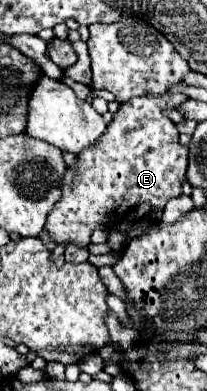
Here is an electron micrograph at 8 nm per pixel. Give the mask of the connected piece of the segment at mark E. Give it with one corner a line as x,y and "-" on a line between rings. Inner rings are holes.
169,91
161,97
135,97
119,107
105,135
77,157
77,169
67,169
61,181
63,197
45,223
55,243
87,247
91,243
91,231
97,225
107,225
111,213
123,215
145,201
149,201
151,207
163,209
171,197
181,195
181,183
187,171
187,149
179,145
179,131
163,111
187,99
185,93

